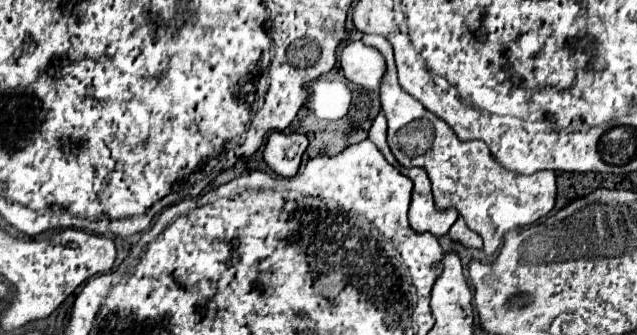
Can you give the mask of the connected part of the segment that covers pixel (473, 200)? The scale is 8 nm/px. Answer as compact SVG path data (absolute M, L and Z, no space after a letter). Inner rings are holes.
M365 34L363 42L379 50L387 62L387 74L381 84L381 108L389 122L387 140L391 152L401 166L421 166L427 170L437 208L443 210L455 206L457 212L465 218L467 226L483 236L485 254L493 254L499 248L503 234L509 232L509 228L529 226L553 210L555 172L541 170L531 176L509 172L507 168L501 168L497 160L493 160L485 142L461 142L447 126L447 122L425 110L399 86L391 44L377 34Z

